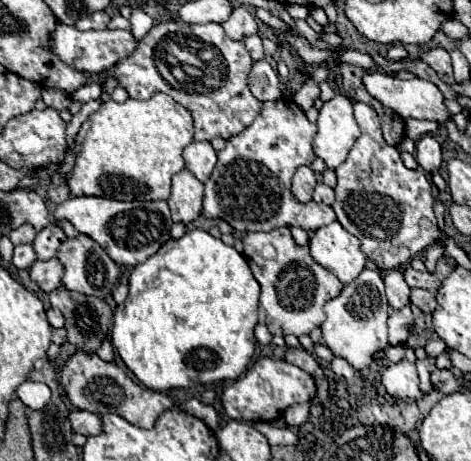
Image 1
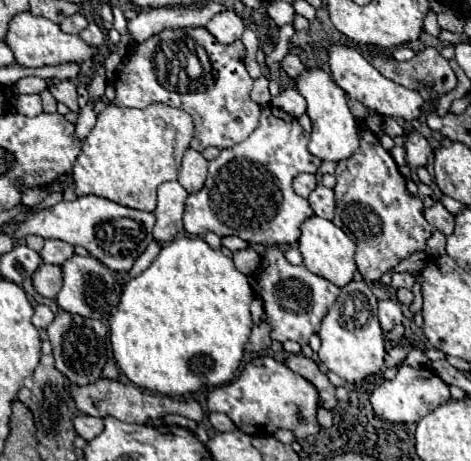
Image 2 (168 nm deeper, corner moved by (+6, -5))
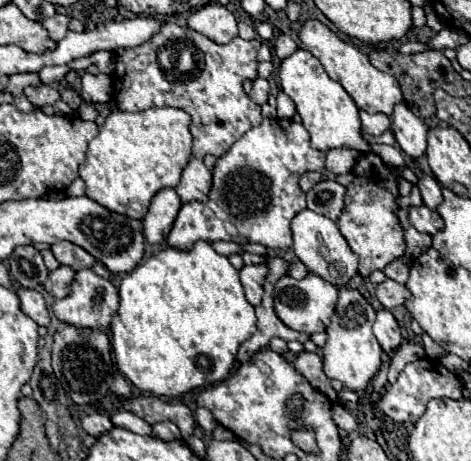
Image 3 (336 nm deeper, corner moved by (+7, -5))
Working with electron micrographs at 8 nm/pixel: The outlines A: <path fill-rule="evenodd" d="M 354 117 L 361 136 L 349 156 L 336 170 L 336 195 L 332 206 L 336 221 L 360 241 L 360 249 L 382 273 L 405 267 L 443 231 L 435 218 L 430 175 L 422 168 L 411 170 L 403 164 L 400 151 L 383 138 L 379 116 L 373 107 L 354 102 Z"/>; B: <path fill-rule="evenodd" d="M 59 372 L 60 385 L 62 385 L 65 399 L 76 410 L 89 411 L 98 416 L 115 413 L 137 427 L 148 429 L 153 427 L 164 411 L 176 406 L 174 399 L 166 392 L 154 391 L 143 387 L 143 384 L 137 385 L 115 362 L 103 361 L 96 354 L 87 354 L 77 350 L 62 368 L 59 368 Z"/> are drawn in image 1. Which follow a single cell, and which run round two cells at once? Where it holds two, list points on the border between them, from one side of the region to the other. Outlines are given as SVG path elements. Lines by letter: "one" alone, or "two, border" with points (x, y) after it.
A: one
B: one

